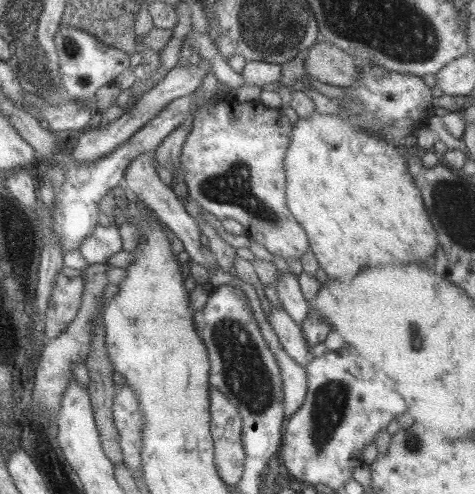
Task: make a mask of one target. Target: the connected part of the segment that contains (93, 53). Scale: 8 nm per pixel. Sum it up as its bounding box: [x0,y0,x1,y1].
[56,26,129,103]

